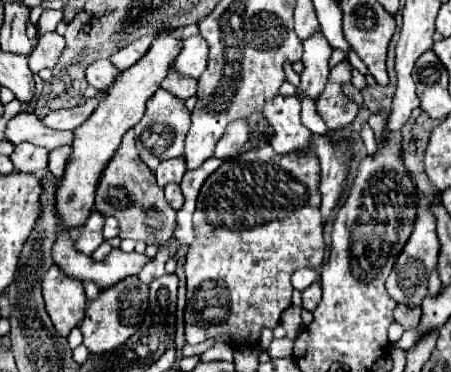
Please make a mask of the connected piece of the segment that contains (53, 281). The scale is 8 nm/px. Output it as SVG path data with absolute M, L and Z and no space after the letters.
M52 266L42 280L46 312L60 336L80 324L86 310L86 296L80 280L70 280L58 266Z

